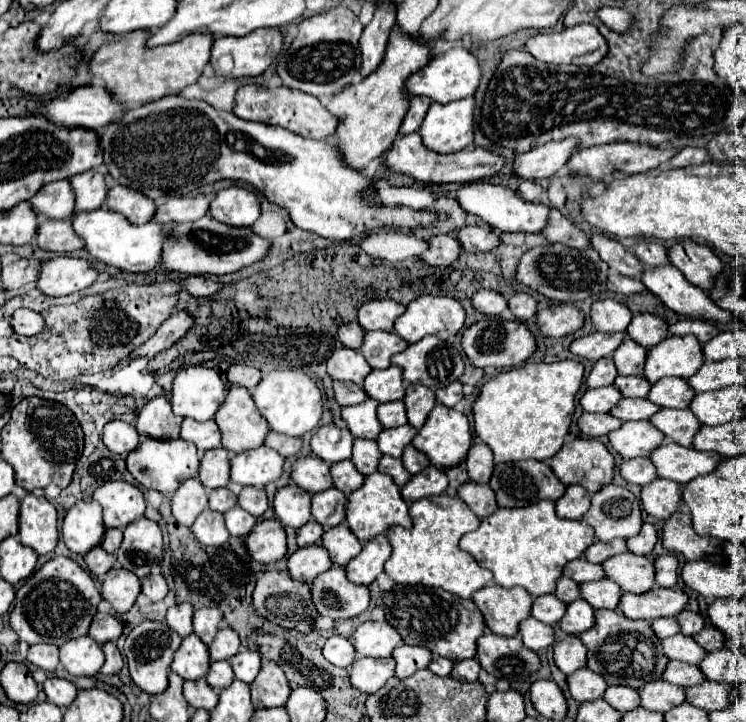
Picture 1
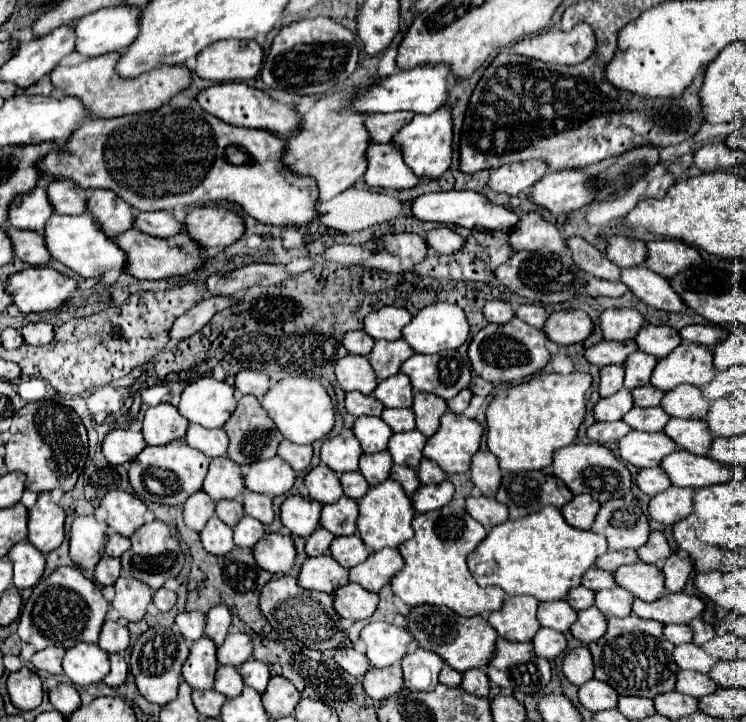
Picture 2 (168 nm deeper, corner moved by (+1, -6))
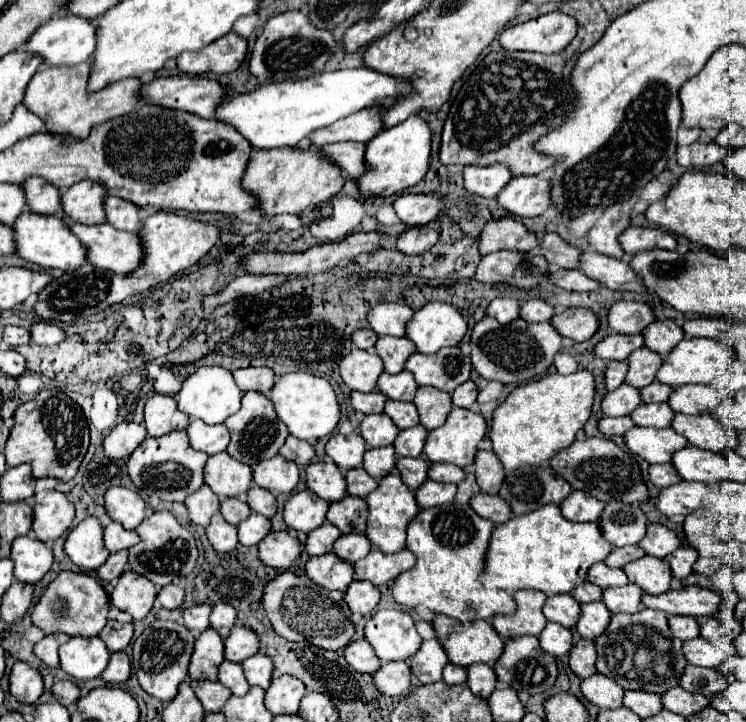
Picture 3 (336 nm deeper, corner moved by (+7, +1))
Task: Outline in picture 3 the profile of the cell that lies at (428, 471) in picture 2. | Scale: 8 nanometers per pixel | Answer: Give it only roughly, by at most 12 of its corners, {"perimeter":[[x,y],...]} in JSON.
{"perimeter":[[431,463],[429,479],[461,483],[465,471],[451,463]]}

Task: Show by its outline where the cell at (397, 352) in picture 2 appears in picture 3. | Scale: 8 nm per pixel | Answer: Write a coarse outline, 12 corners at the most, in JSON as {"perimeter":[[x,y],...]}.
{"perimeter":[[379,337],[387,373],[401,373],[417,349],[409,337]]}

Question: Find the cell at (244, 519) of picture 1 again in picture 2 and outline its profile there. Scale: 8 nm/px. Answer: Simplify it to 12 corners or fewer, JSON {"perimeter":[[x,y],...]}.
{"perimeter":[[247,514],[233,526],[233,540],[251,548],[265,526]]}

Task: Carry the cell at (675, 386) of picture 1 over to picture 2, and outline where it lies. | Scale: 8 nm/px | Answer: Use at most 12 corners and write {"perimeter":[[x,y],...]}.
{"perimeter":[[697,386],[665,392],[661,408],[675,418],[705,418],[709,402]]}

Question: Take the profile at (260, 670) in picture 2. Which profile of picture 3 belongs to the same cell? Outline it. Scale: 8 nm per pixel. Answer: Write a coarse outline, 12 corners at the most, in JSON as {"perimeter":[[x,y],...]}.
{"perimeter":[[253,655],[241,663],[249,685],[267,689],[273,661]]}

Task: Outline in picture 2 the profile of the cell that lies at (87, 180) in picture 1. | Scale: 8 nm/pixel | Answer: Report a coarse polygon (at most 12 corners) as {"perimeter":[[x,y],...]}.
{"perimeter":[[73,180],[47,186],[57,214],[83,214],[87,190]]}

